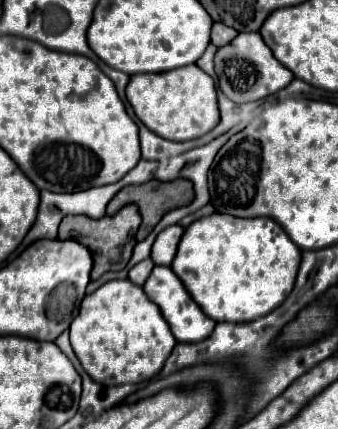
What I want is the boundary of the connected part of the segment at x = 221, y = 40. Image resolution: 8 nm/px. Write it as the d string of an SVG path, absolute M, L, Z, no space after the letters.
M213 22L213 28L211 28L211 42L213 42L215 46L227 44L227 42L231 42L235 36L237 36L237 32L231 30L229 26L223 26L221 22Z

